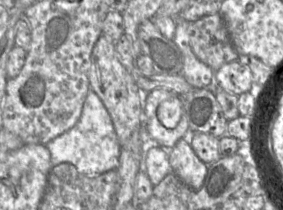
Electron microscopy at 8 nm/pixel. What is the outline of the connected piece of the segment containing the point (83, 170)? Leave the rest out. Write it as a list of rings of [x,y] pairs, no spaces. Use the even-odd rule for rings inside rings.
[[[91,88],[78,122],[71,129],[49,141],[46,146],[50,152],[52,167],[60,163],[70,163],[79,173],[89,178],[117,170],[119,166],[121,146],[112,119],[101,99]]]

